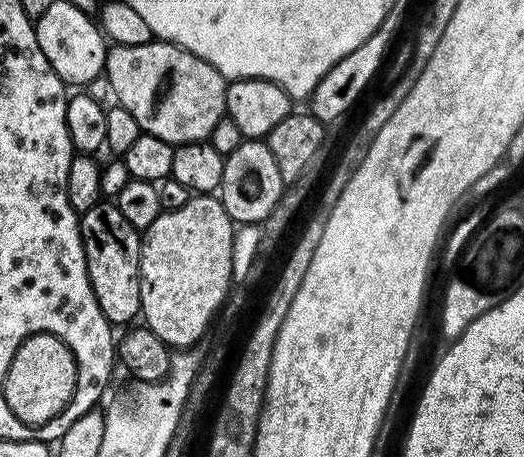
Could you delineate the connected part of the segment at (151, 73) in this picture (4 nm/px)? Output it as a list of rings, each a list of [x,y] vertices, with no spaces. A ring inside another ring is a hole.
[[[152,39],[144,45],[112,44],[107,50],[105,81],[106,77],[115,92],[114,100],[125,107],[133,119],[137,119],[140,130],[149,135],[157,135],[176,147],[188,145],[191,141],[208,140],[227,111],[228,82],[208,61],[201,60],[189,50],[169,41]]]

